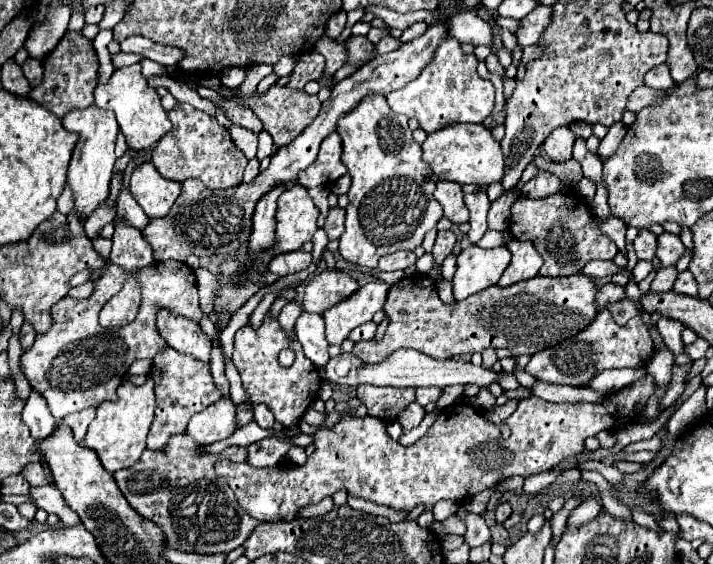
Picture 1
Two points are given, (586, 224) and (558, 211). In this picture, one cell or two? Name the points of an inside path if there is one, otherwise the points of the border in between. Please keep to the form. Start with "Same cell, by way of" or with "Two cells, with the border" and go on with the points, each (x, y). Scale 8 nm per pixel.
Same cell, by way of (572, 220)

